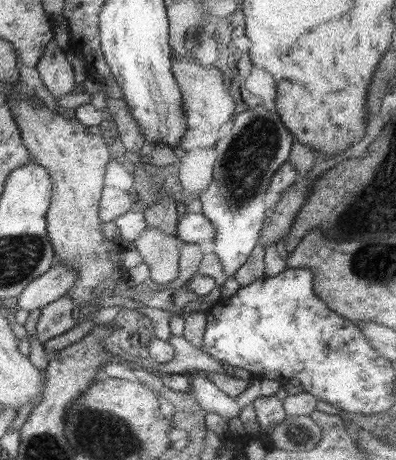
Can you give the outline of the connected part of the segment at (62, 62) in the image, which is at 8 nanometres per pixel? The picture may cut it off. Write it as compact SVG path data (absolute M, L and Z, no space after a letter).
M53 38L46 46L36 69L41 81L55 97L68 95L74 91L74 70L68 62L66 53L57 46Z

